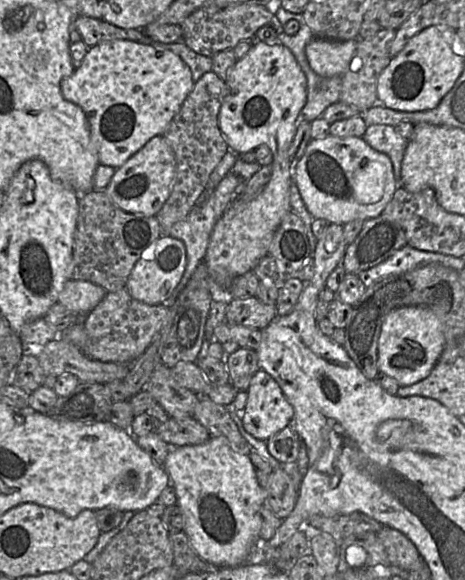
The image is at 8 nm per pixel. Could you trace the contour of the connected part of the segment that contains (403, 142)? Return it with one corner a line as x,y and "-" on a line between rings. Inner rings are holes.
369,125
362,136
373,149
389,156
393,164
395,179
401,186
401,165
408,139
402,137
391,125

